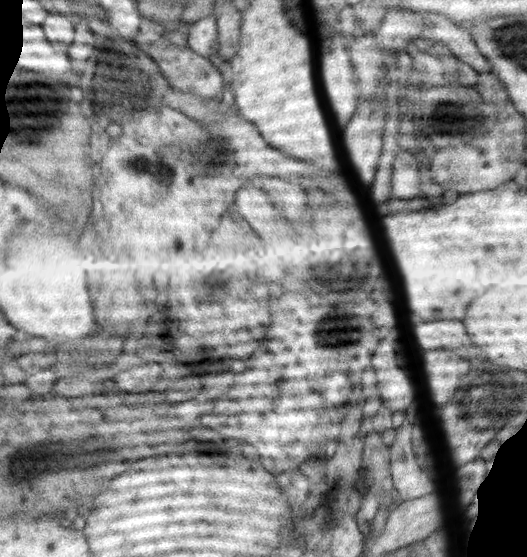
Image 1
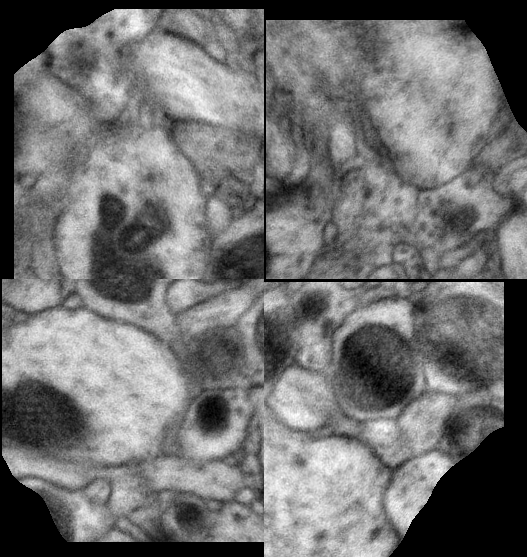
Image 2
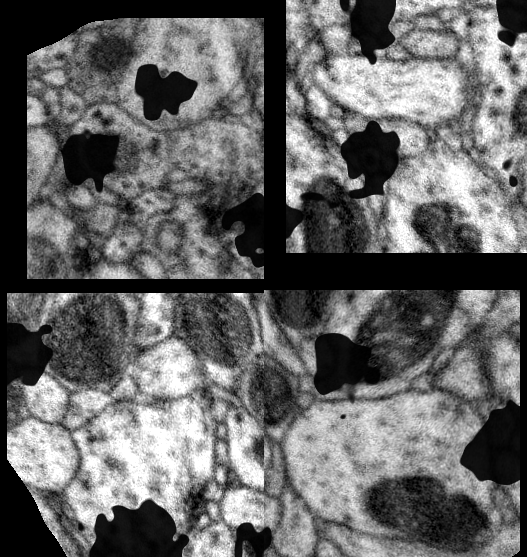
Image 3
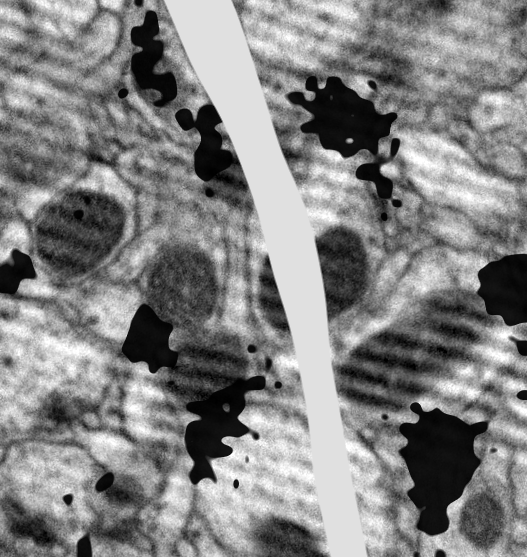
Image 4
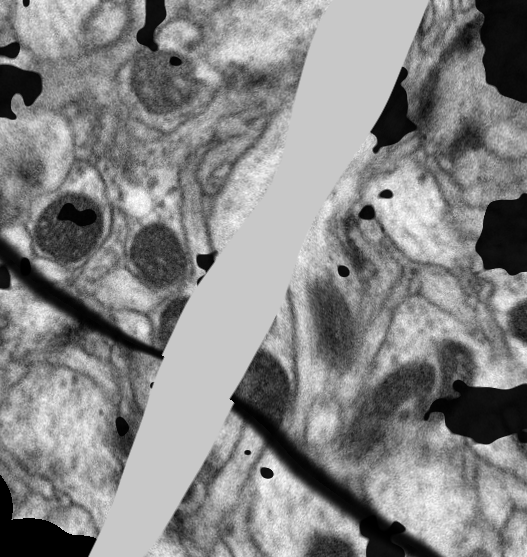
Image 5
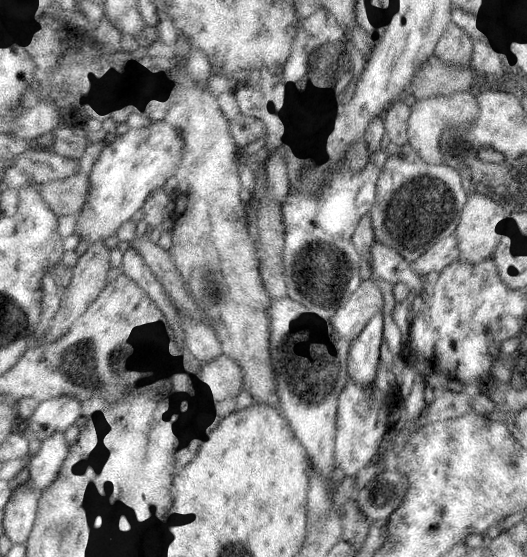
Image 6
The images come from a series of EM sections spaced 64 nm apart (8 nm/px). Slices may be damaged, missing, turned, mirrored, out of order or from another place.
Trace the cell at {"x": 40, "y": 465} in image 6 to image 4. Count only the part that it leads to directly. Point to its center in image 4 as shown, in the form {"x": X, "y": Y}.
{"x": 494, "y": 458}

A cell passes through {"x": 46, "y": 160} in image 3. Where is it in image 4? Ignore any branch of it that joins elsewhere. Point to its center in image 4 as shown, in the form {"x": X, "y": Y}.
{"x": 99, "y": 41}

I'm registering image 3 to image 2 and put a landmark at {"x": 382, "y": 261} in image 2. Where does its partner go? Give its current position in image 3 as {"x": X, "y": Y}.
{"x": 181, "y": 213}

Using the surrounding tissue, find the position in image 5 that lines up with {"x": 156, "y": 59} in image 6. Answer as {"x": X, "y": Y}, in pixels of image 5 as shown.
{"x": 418, "y": 71}

